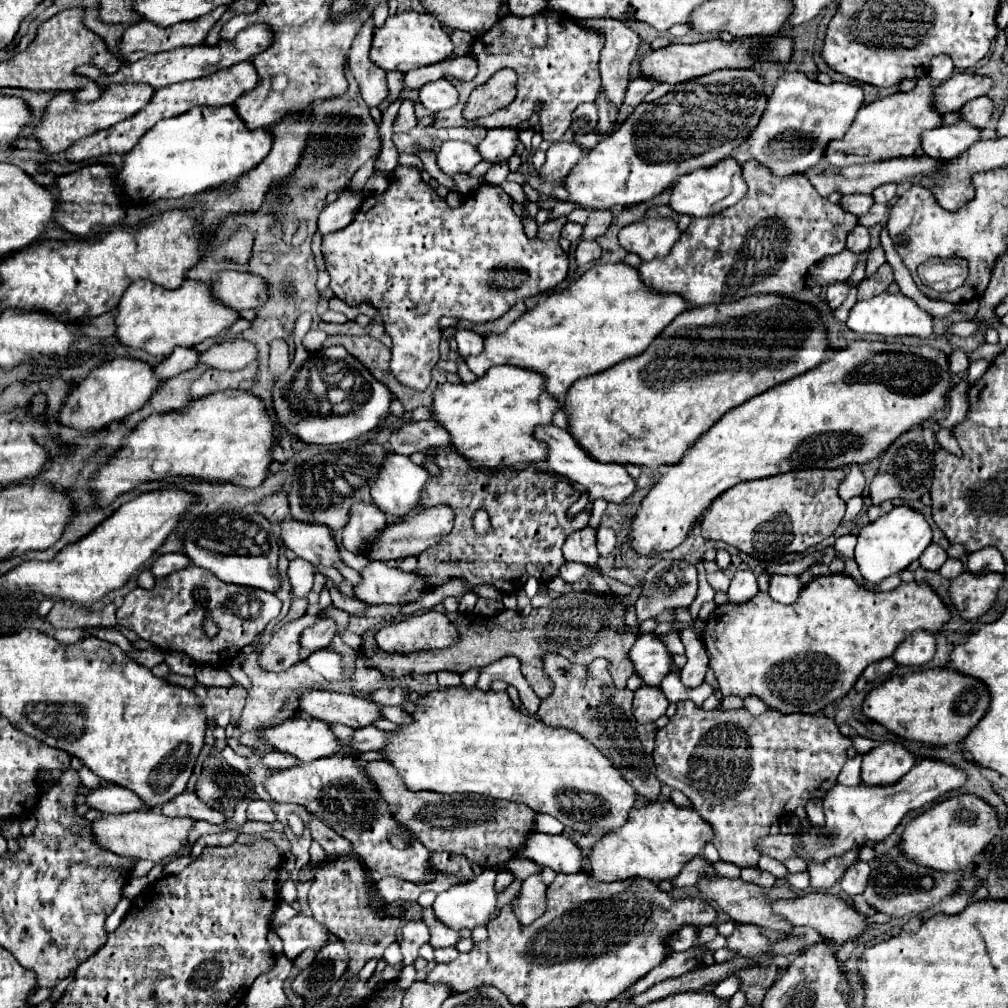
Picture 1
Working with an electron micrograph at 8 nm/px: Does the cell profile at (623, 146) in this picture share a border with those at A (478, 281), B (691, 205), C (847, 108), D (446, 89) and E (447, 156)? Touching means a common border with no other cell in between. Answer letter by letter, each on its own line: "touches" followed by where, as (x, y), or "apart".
A: apart
B: touches (697, 168)
C: touches (759, 118)
D: apart
E: apart

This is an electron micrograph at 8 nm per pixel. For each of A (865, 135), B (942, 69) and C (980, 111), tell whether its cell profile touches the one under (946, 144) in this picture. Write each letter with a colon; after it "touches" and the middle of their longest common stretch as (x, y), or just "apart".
A: touches (924, 131)
B: apart
C: touches (971, 124)

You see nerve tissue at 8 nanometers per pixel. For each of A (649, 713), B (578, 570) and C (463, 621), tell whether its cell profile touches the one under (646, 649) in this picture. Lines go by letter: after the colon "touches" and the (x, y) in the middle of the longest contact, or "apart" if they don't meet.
A: touches (650, 686)
B: apart
C: touches (628, 657)

